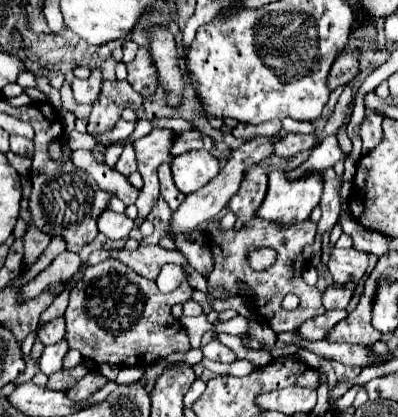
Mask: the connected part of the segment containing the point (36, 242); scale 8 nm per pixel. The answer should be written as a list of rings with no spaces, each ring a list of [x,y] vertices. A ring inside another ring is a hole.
[[[34,226],[28,228],[26,236],[24,236],[24,266],[30,266],[38,260],[40,252],[50,244],[48,234],[36,230]]]

